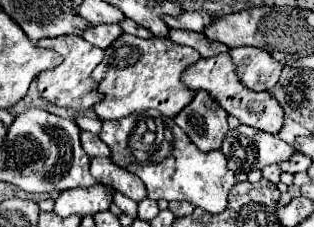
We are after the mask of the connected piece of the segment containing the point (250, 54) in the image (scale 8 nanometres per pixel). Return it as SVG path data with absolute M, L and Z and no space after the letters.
M232 48L230 56L236 64L240 82L256 92L270 90L282 72L282 64L276 62L266 50L260 48Z

